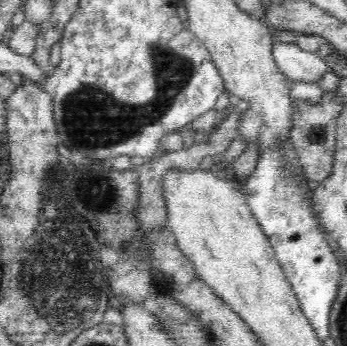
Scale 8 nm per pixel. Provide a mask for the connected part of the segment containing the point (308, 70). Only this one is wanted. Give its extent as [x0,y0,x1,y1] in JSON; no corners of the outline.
[273,42,326,82]

